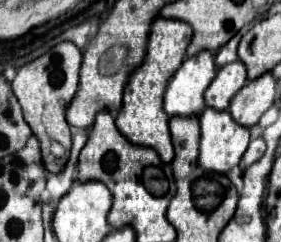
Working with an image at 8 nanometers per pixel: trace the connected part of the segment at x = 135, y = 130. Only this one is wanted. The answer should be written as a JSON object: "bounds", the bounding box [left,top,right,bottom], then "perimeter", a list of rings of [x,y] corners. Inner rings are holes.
{"bounds":[117,17,191,163],"perimeter":[[[157,17],[151,27],[147,57],[143,65],[129,77],[123,93],[123,107],[117,115],[117,127],[123,137],[141,147],[151,147],[159,153],[163,163],[173,159],[173,141],[169,133],[169,117],[163,111],[163,93],[169,77],[185,61],[185,49],[191,41],[191,27],[181,21]]]}

